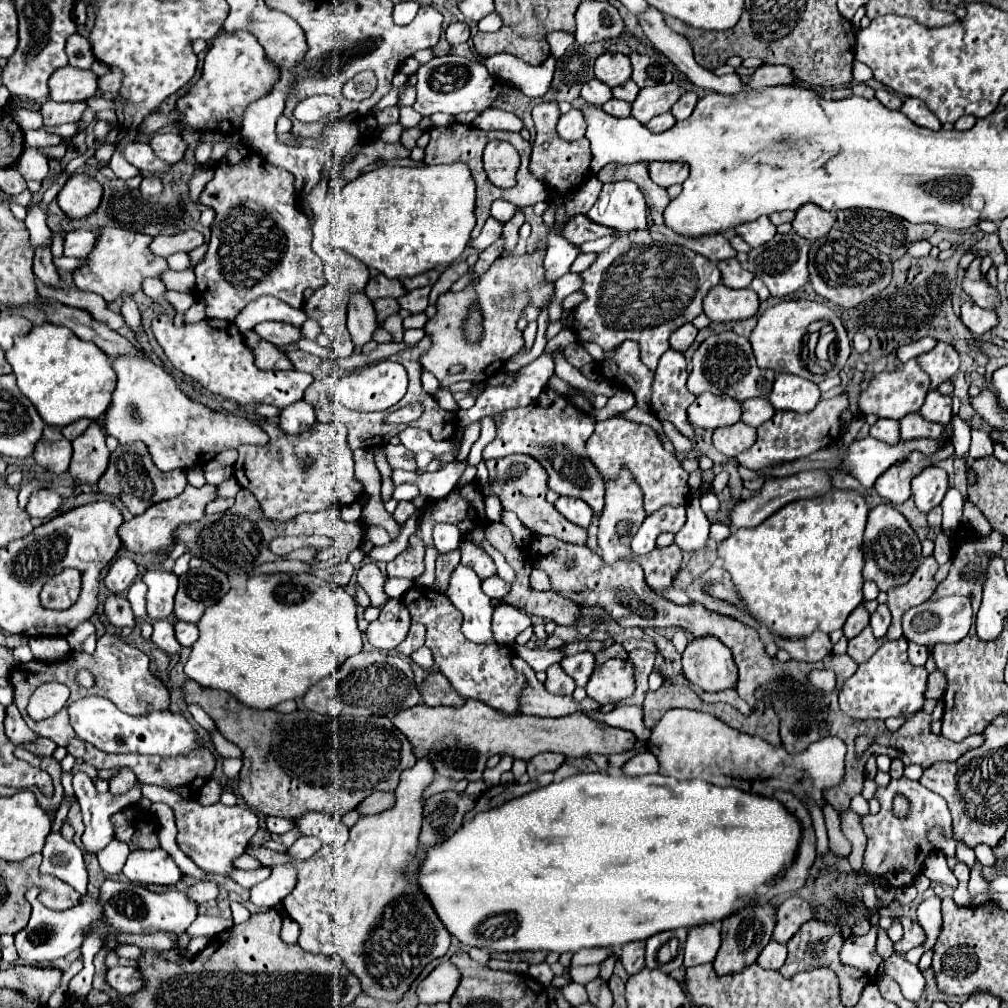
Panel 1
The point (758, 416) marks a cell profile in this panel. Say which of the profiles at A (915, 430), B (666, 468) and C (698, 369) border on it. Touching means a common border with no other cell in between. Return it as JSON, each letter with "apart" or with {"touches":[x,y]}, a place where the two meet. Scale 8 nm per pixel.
{"A":"apart","B":"apart","C":{"touches":[753,398]}}

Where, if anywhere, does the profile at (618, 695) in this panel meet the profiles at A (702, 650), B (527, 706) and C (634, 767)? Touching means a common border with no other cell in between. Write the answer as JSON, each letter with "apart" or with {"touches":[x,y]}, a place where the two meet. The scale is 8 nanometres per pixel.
{"A":"apart","B":{"touches":[594,700]},"C":"apart"}

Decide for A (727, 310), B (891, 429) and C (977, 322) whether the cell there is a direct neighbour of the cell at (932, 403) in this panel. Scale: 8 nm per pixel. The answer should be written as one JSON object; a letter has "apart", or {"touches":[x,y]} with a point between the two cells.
{"A":"apart","B":"apart","C":"apart"}

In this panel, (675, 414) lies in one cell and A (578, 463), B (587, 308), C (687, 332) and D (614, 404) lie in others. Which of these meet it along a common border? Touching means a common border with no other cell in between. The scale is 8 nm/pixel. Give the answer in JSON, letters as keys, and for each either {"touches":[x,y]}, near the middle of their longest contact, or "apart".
{"A":"apart","B":{"touches":[659,358]},"C":{"touches":[676,350]},"D":"apart"}

